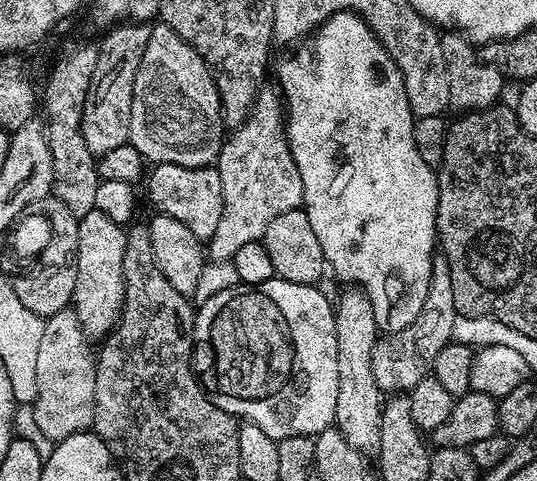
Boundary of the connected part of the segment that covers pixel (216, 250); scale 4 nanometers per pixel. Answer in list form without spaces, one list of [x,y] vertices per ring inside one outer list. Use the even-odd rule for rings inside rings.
[[[264,87],[257,93],[248,118],[231,130],[214,162],[222,179],[224,206],[222,220],[206,243],[207,256],[213,261],[231,261],[244,244],[261,240],[278,215],[303,206],[302,175],[298,175],[286,136],[286,110],[281,94],[272,89]]]

